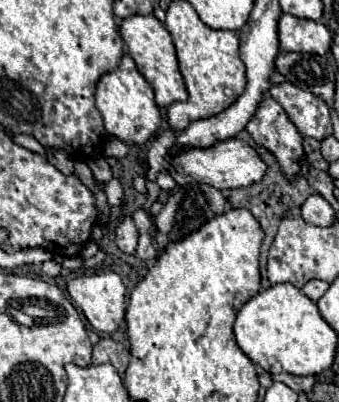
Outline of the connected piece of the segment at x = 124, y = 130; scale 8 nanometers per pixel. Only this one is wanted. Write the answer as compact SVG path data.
M124 54L118 68L106 72L96 84L96 108L104 118L104 128L108 134L126 140L130 144L144 144L160 128L160 112L154 102L154 92L144 76L138 72L134 60Z

